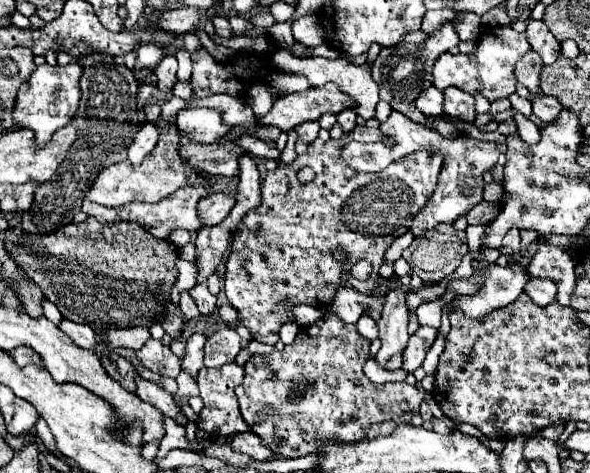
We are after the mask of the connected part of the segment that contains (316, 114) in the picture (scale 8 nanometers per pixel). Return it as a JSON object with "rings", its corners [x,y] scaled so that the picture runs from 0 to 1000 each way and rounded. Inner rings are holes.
{"rings":[[[554,175],[551,184],[527,184],[514,197],[469,205],[459,235],[446,247],[436,247],[436,260],[490,277],[517,256],[537,256],[547,239],[571,243],[588,226],[602,226],[598,209],[585,201],[571,180]]]}

